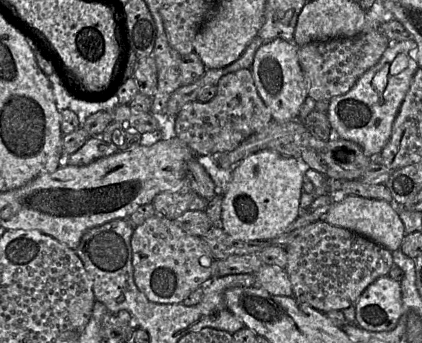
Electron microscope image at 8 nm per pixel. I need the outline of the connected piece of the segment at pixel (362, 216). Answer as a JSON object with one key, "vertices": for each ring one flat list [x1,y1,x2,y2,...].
{"vertices":[[358,196,343,197,335,201,322,220,330,225,342,227,362,235,391,252,401,248,402,241,406,236,404,225,398,213,392,208,391,203,381,200]]}

